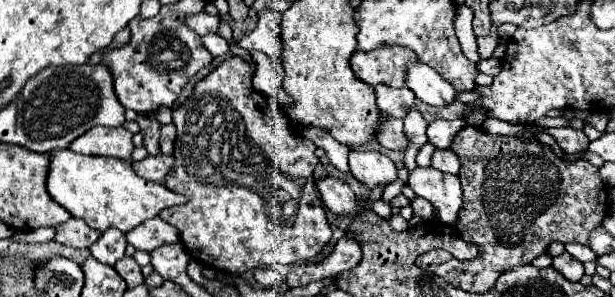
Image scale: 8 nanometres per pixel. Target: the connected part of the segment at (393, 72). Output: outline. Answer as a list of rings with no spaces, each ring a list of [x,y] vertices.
[[[381,46],[371,52],[355,52],[351,58],[351,68],[355,76],[369,86],[385,84],[393,88],[405,88],[407,64],[419,62],[419,56],[401,46]]]

